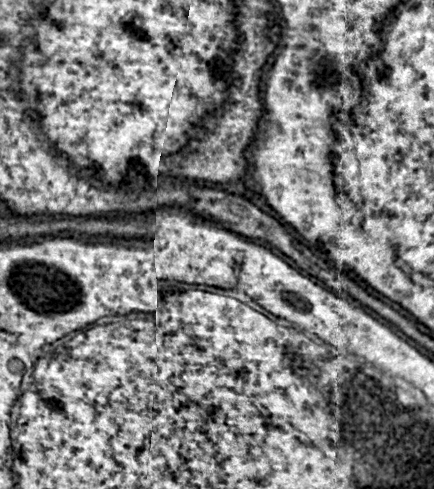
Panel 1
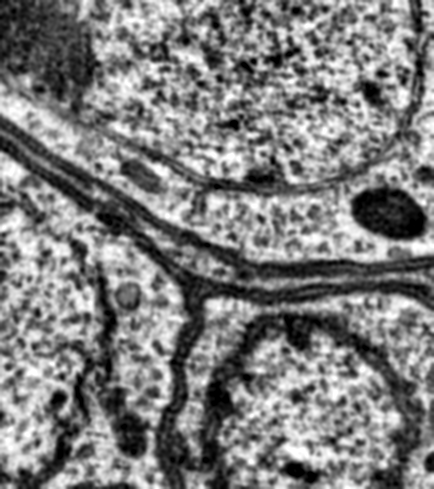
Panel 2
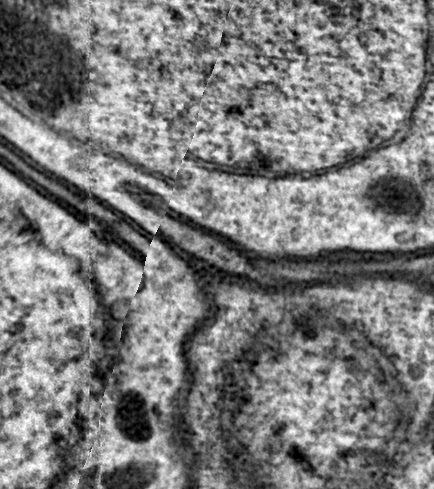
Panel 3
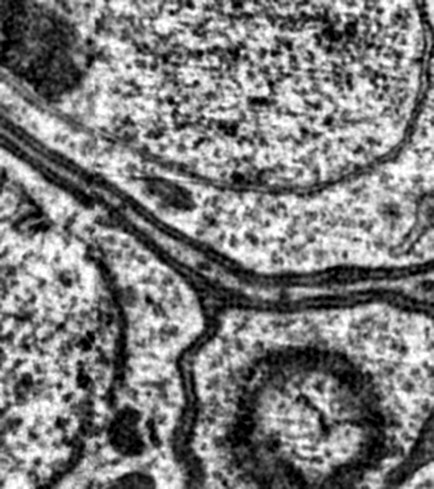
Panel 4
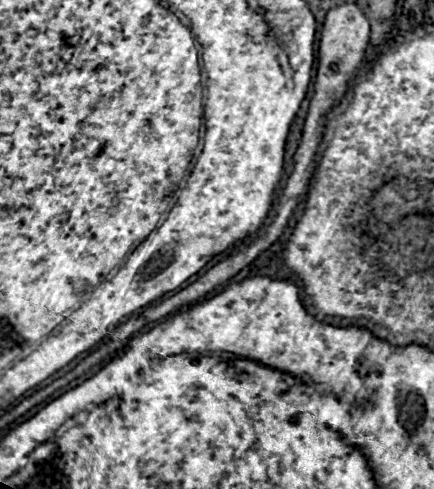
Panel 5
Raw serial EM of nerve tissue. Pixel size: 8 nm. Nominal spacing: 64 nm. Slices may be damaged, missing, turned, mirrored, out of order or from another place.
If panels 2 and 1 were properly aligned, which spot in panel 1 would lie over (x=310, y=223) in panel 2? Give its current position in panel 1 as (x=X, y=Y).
(x=123, y=280)

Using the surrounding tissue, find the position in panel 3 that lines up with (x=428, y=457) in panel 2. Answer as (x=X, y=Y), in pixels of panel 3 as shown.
(x=433, y=442)

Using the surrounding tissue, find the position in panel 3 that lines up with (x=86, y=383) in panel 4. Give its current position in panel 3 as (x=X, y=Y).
(x=81, y=398)

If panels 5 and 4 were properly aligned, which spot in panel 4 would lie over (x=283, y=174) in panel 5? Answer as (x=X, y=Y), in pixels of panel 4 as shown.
(x=307, y=279)

